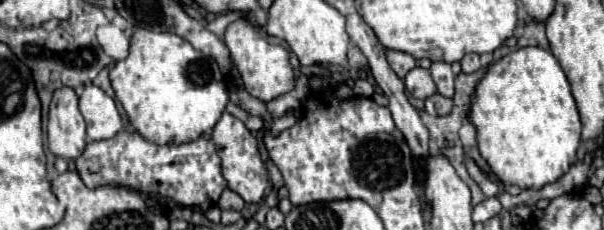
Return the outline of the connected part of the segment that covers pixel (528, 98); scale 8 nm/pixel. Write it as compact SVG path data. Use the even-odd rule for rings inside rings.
M519 48L489 64L483 78L475 86L467 120L477 128L477 148L481 158L505 184L537 190L545 184L557 182L571 168L571 164L575 164L577 148L581 144L581 120L565 72L549 50Z

